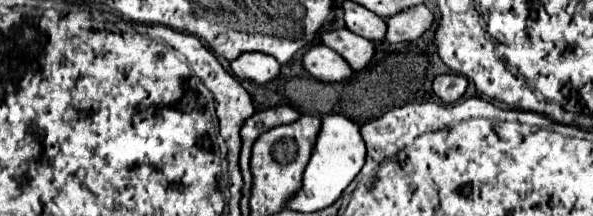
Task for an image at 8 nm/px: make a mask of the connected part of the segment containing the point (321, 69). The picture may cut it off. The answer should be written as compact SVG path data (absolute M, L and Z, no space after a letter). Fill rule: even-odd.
M316 44L302 56L302 66L322 82L340 82L352 76L352 68L348 68L348 62L322 44Z

